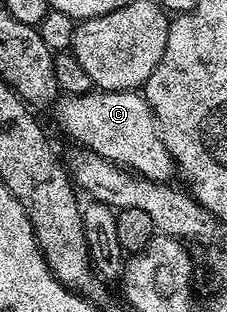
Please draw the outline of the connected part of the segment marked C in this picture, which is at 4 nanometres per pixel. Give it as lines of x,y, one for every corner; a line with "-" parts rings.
102,90
92,93
62,97
55,106
58,124
78,142
78,147
95,152
140,178
168,183
169,177
175,174
173,158
157,131
157,117
144,97
136,90

